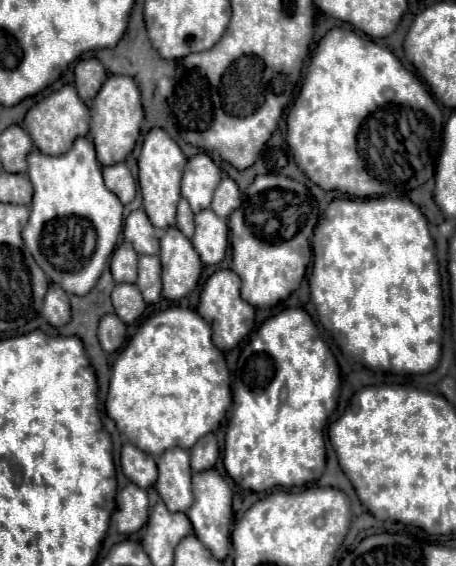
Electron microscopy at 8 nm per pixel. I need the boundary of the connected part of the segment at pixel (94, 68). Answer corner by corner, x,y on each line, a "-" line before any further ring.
81,59
75,65
75,87
85,103
91,103
91,99
97,95
105,79
107,71
97,59

